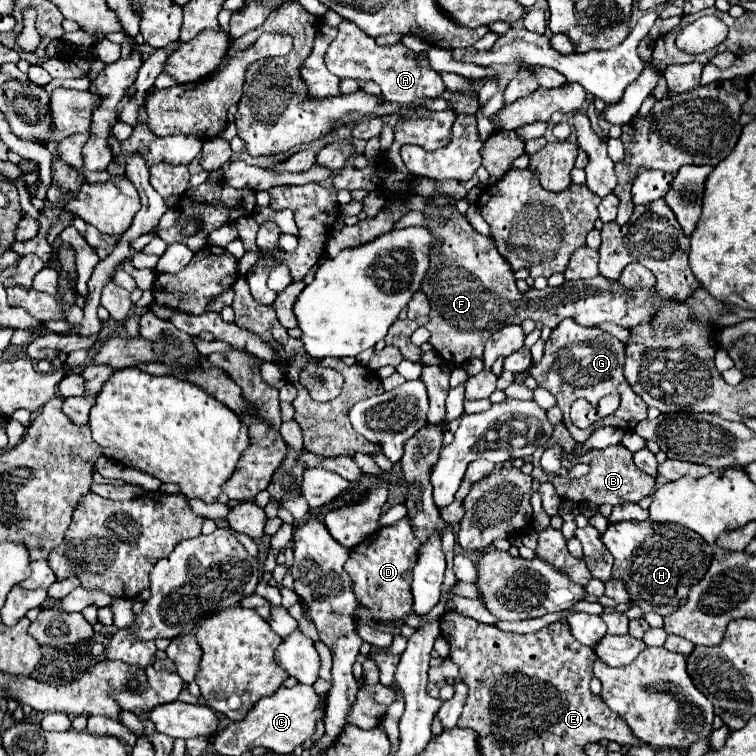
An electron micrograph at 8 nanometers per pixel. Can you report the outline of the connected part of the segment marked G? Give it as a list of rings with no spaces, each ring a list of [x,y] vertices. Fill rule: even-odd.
[[[563,320],[563,324],[559,324],[551,332],[551,338],[545,344],[545,354],[541,362],[531,366],[531,376],[537,380],[541,388],[549,390],[555,396],[557,406],[561,408],[563,414],[563,422],[578,443],[585,442],[597,426],[617,426],[621,430],[633,432],[637,422],[647,418],[647,404],[643,404],[643,400],[635,396],[635,392],[631,390],[631,386],[627,384],[623,376],[623,360],[625,360],[625,344],[621,340],[617,340],[615,336],[607,334],[601,328],[587,328],[587,326],[575,324],[573,320]],[[573,364],[577,364],[579,368],[573,368]],[[607,394],[621,396],[621,406],[617,408],[615,414],[603,418],[601,422],[587,429],[576,428],[572,424],[569,419],[569,410],[575,400],[585,398],[595,404],[599,398]]]

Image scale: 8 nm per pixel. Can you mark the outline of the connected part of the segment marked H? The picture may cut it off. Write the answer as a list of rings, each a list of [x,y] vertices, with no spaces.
[[[617,522],[601,536],[603,544],[615,558],[613,578],[627,586],[633,602],[643,612],[657,612],[667,616],[687,602],[691,586],[695,586],[707,572],[713,560],[713,548],[693,530],[679,524],[645,522]]]

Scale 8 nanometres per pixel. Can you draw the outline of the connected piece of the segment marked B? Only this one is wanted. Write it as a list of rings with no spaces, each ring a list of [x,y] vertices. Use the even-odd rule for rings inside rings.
[[[617,444],[617,446],[611,446],[611,448],[605,448],[605,450],[595,450],[595,452],[585,452],[581,458],[577,458],[577,462],[585,462],[591,466],[591,472],[581,476],[581,478],[563,478],[563,476],[551,476],[547,472],[543,472],[543,468],[539,466],[539,460],[541,460],[541,454],[543,454],[545,448],[537,448],[535,454],[533,454],[533,480],[539,480],[539,482],[553,482],[555,488],[557,488],[557,494],[561,498],[567,498],[567,500],[573,500],[577,504],[581,502],[593,502],[593,504],[625,504],[625,502],[639,502],[641,498],[653,494],[655,490],[655,480],[651,476],[645,476],[643,472],[639,472],[639,468],[635,466],[633,462],[633,454],[623,446],[623,444]]]

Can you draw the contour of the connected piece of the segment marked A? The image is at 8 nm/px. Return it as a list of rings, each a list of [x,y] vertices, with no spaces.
[[[351,22],[339,24],[337,30],[337,38],[325,52],[325,64],[335,76],[373,80],[381,86],[381,94],[387,102],[397,102],[401,106],[417,106],[427,100],[435,100],[447,90],[441,74],[431,68],[427,52],[413,52],[403,44],[379,46],[371,36]]]

